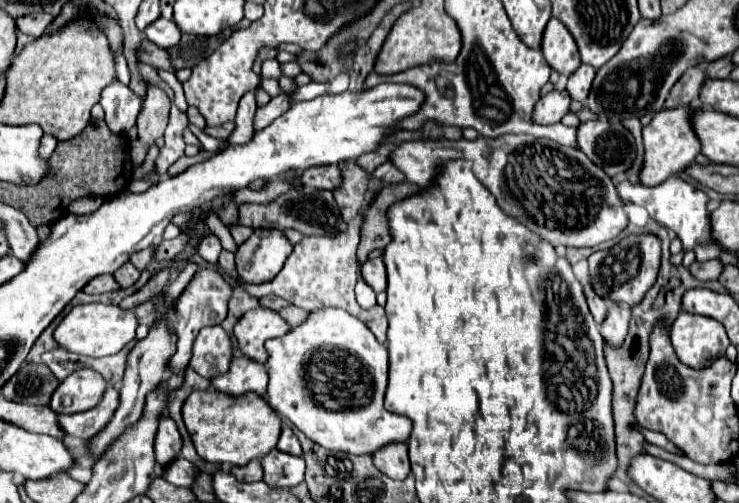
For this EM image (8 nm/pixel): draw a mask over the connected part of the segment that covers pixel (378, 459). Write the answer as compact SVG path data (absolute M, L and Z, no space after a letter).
M396 442L380 448L372 454L376 468L384 472L388 478L404 480L410 474L410 460L408 460L408 444Z

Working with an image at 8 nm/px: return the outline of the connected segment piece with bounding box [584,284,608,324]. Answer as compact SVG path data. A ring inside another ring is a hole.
M590 284L584 286L584 296L586 296L586 300L588 300L588 308L590 308L596 324L602 324L604 318L606 318L606 314L608 314L608 302L604 302L604 298L596 296L596 292L592 290Z

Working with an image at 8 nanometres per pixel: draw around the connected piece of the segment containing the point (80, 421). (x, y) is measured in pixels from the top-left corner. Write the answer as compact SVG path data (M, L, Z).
M108 386L102 400L92 410L86 410L84 414L60 416L60 428L64 428L66 436L76 436L88 442L110 422L116 408L118 408L118 392L112 386Z

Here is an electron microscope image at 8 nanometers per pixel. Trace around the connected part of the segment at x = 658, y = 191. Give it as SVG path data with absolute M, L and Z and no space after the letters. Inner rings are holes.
M672 176L672 178L668 178L664 184L658 184L658 186L652 186L652 188L646 188L646 186L640 186L640 184L630 184L628 180L624 180L620 186L618 186L618 194L620 194L620 198L622 200L628 200L628 202L632 202L632 204L638 204L638 206L644 206L646 210L648 210L648 214L650 214L650 218L654 218L658 224L662 224L664 228L668 228L668 230L672 230L672 232L676 232L676 236L680 238L680 242L682 242L682 250L686 252L686 250L692 250L696 244L706 244L706 242L712 242L712 244L716 244L714 240L712 240L712 234L710 234L710 218L708 218L708 196L696 186L696 184L692 184L692 182L686 182L684 178L680 178L680 176Z

